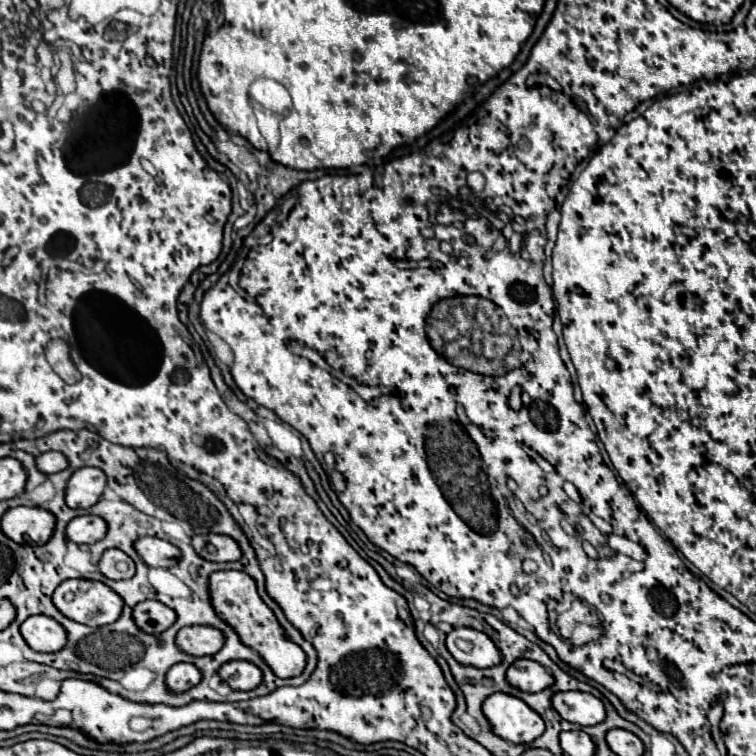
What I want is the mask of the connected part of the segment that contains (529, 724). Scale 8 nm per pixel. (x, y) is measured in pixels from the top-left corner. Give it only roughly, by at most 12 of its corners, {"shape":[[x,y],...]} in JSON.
{"shape":[[496,692],[482,704],[494,732],[530,744],[546,730],[524,700]]}

